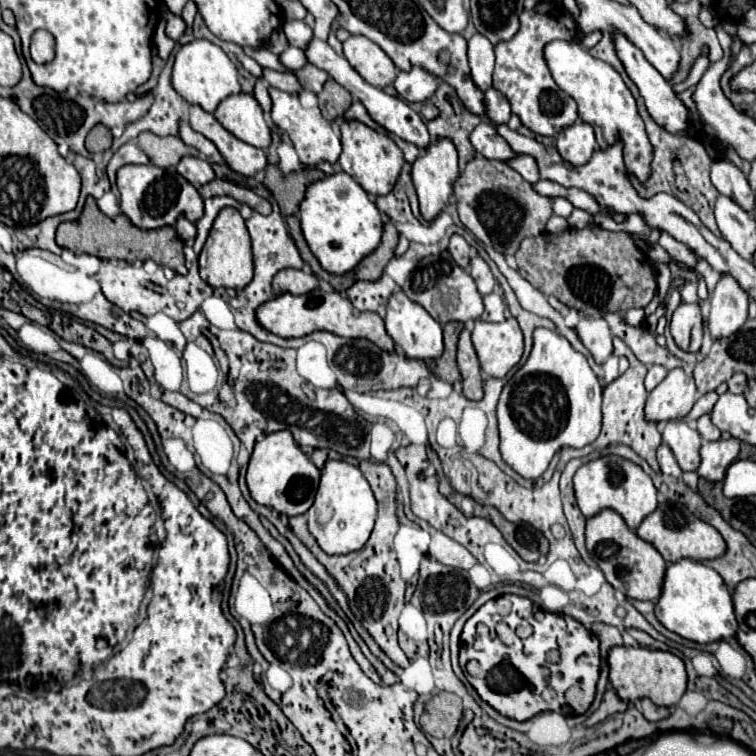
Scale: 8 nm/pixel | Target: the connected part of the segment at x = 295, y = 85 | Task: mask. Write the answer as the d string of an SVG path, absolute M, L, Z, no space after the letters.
M264 70L264 78L266 78L274 88L288 90L290 94L298 94L298 92L302 92L302 86L300 86L300 82L296 80L294 74L288 74L288 72L274 72L274 70Z

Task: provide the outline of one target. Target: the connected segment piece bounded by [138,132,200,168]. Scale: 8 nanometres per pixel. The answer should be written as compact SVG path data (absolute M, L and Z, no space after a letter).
M142 132L138 136L138 146L150 158L150 164L160 168L176 166L184 156L200 156L192 146L186 146L178 136L156 136L152 132Z

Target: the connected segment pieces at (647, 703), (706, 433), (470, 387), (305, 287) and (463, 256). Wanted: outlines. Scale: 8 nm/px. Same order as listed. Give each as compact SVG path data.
M644 698L644 700L642 700L642 714L644 714L646 720L658 722L658 720L668 718L668 716L670 716L670 710L668 710L668 708L662 708L662 706L656 706L656 704L652 704L652 700Z
M704 414L696 424L698 424L698 432L704 440L720 440L722 438L720 430L710 422L710 414Z
M468 326L462 330L460 340L458 340L458 368L462 374L464 396L468 400L474 400L474 402L482 400L484 380L482 380L482 370L480 370L476 350L474 350L472 340L470 340L470 328Z
M280 270L274 280L272 280L272 290L276 296L284 294L284 292L290 292L290 294L308 294L312 290L318 288L318 278L306 270Z
M454 234L454 236L450 238L448 252L452 254L452 258L456 260L456 264L458 264L460 268L464 268L464 270L468 268L468 264L470 264L470 246L468 246L468 242L466 242L462 236Z

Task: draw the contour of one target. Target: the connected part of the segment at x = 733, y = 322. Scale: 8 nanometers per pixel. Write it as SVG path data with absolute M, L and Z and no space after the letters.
M722 274L714 292L710 294L710 334L712 338L724 338L734 334L748 318L750 296L732 280L732 276Z

